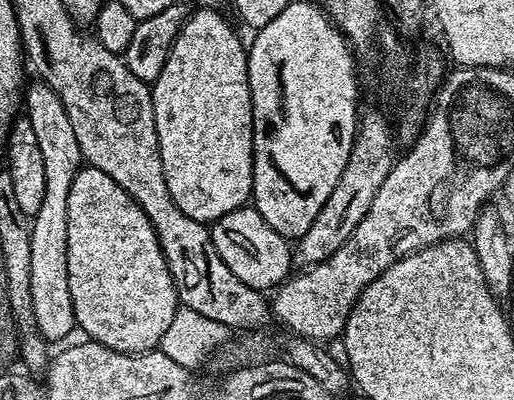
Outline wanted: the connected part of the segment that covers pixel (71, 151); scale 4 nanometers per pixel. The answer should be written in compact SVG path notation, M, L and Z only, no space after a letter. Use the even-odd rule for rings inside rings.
M35 82L23 89L22 104L28 112L26 118L30 126L34 126L34 135L42 153L42 163L46 174L46 195L42 197L42 207L38 214L31 217L30 234L30 293L33 299L33 310L38 330L49 342L64 340L73 331L77 331L74 302L70 302L70 278L66 274L66 205L70 202L70 186L74 186L74 178L86 161L82 154L82 146L78 146L78 137L74 135L74 126L70 126L70 114L66 114L66 106L62 106L62 98L50 85Z

